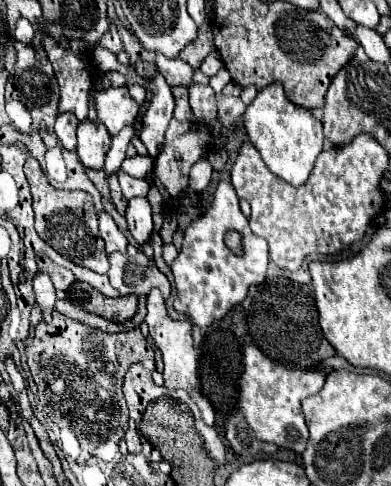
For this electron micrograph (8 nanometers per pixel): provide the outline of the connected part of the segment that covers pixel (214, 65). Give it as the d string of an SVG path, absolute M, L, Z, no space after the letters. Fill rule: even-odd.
M212 51L212 53L204 59L204 63L202 63L200 71L202 71L204 75L212 77L212 75L216 75L216 73L218 73L218 69L220 69L220 67L222 67L222 61L220 61L218 53L216 53L216 51Z

